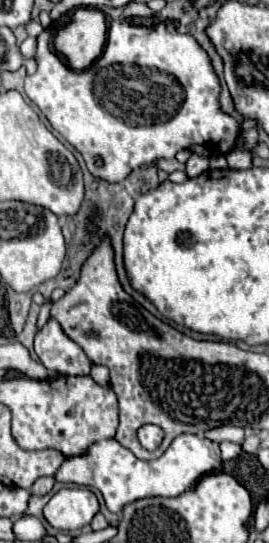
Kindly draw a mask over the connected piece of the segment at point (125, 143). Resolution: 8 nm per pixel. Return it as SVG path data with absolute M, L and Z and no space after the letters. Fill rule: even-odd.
M68 16L58 18L38 36L36 62L38 70L26 76L26 96L42 110L50 126L60 132L84 158L90 174L106 182L122 182L134 168L152 164L160 158L172 160L178 150L192 150L202 156L220 156L234 148L240 124L218 110L220 82L212 70L208 54L190 34L172 34L164 22L156 26L132 26L128 22L110 20L108 42L102 54L86 70L72 70L54 50L54 32L68 22ZM102 156L104 166L96 166L94 158Z

